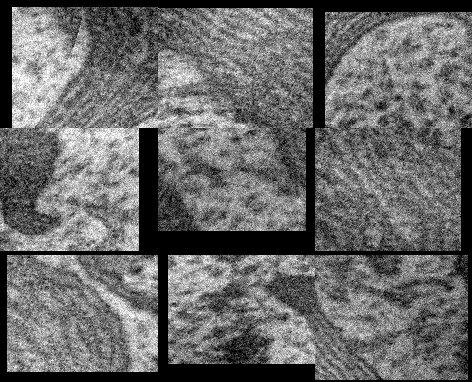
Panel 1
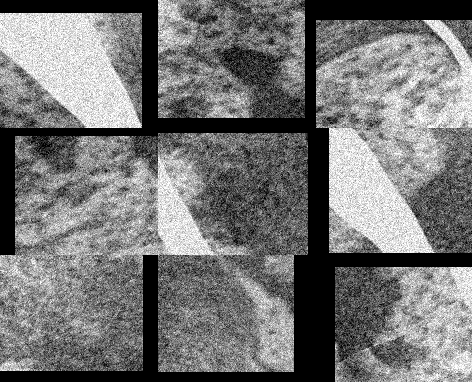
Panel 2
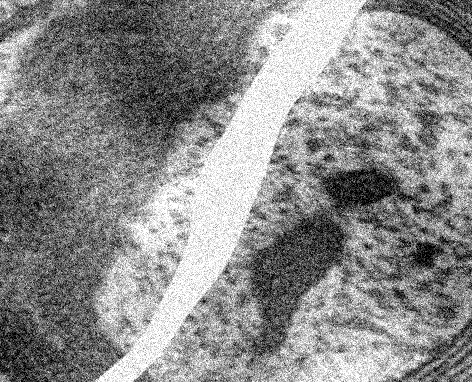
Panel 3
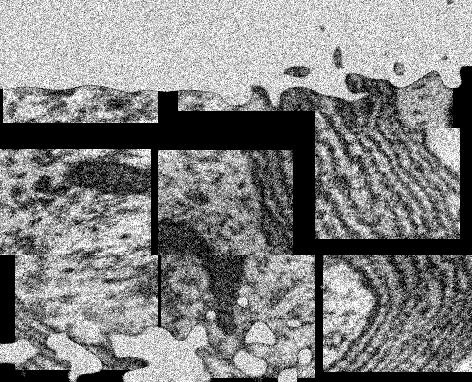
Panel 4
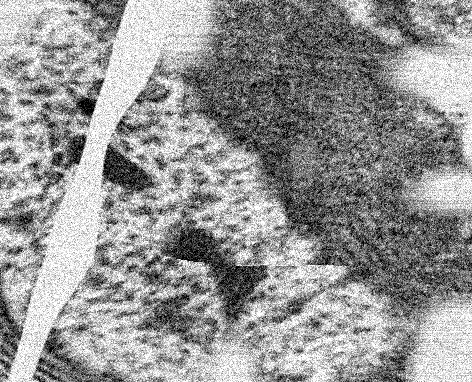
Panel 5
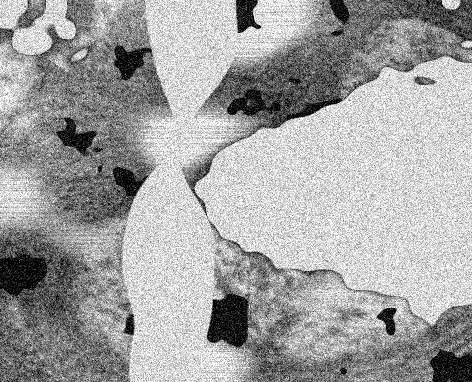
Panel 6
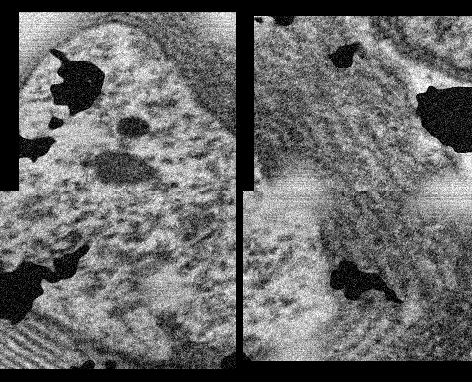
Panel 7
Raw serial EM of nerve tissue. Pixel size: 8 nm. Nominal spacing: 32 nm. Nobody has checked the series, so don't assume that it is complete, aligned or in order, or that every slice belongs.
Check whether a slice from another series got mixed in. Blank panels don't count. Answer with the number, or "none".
none

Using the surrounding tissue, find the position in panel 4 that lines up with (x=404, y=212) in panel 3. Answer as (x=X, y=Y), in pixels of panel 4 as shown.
(x=63, y=203)

